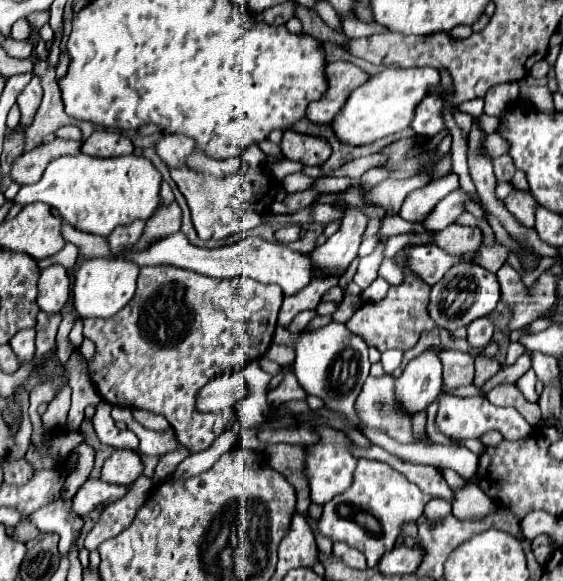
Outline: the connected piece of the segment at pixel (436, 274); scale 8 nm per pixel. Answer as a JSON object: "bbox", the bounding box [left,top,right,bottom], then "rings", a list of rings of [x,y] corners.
{"bbox":[403,245,465,285],"rings":[[[419,245],[419,247],[413,247],[403,257],[405,257],[407,269],[413,275],[421,277],[425,283],[431,283],[431,285],[435,285],[453,265],[457,265],[457,261],[459,263],[465,261],[465,259],[455,257],[455,255],[447,255],[437,245]]]}

